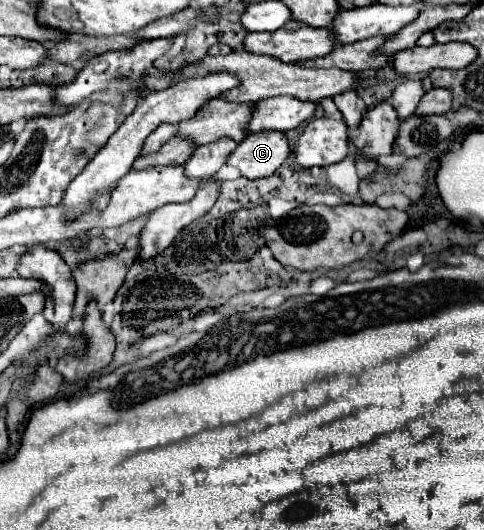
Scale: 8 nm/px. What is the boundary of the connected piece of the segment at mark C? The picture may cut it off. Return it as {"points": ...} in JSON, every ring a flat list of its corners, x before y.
{"points":[[259,131,259,133,247,135,237,145,237,149,227,157,225,163,237,167,241,171,241,175,247,177,247,179,261,179,261,177,273,175,283,165,283,161,287,159,289,151,291,149,289,149,289,143,285,139,285,133,281,133,281,131]]}

